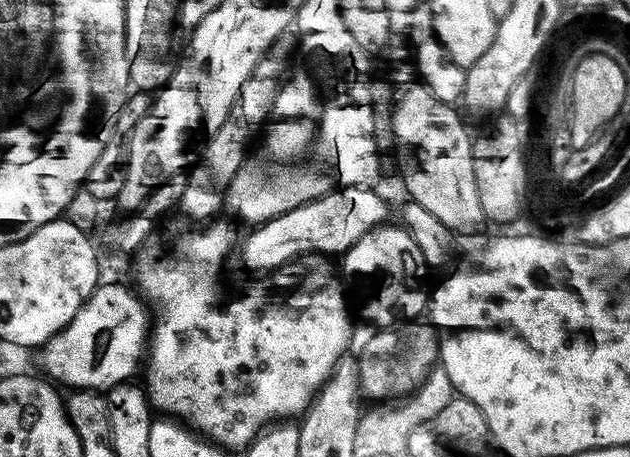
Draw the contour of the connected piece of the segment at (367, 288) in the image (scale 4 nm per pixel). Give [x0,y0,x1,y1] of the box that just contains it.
[334,217,424,329]

